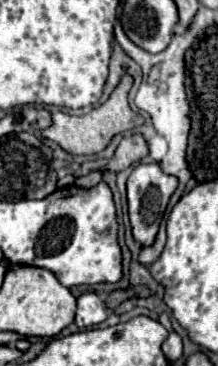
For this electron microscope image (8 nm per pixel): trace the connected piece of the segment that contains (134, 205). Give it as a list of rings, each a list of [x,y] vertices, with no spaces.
[[[140,163],[130,173],[130,177],[126,181],[126,189],[128,189],[128,217],[130,217],[130,227],[132,227],[134,241],[140,243],[142,247],[148,247],[148,245],[152,245],[156,241],[158,227],[162,223],[164,211],[168,207],[170,195],[174,193],[176,185],[178,185],[178,179],[174,175],[164,173],[156,163],[148,163],[148,165]]]

